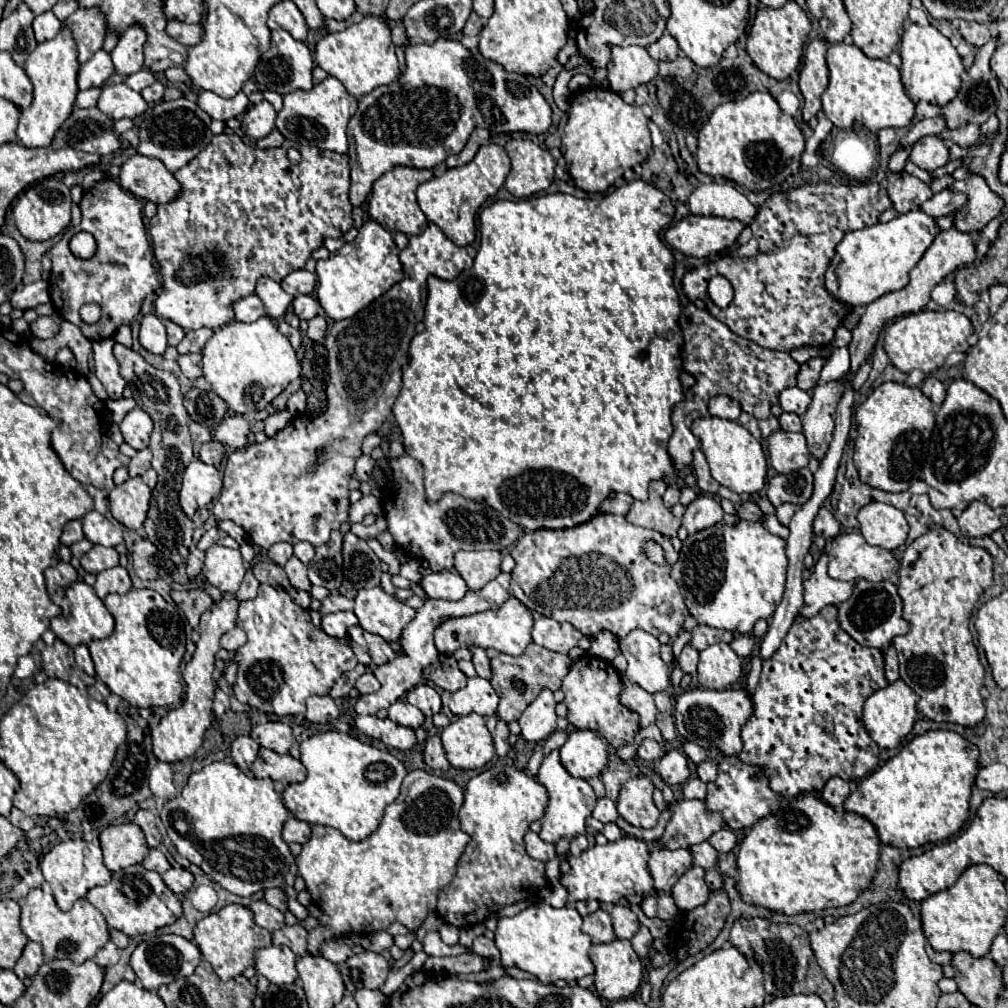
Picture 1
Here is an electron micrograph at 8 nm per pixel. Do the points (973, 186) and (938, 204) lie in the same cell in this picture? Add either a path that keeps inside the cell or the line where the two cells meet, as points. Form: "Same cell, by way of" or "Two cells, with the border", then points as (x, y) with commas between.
Two cells, with the border (947, 188), (949, 191), (965, 194), (968, 197), (967, 204), (961, 210), (956, 210), (953, 213)

